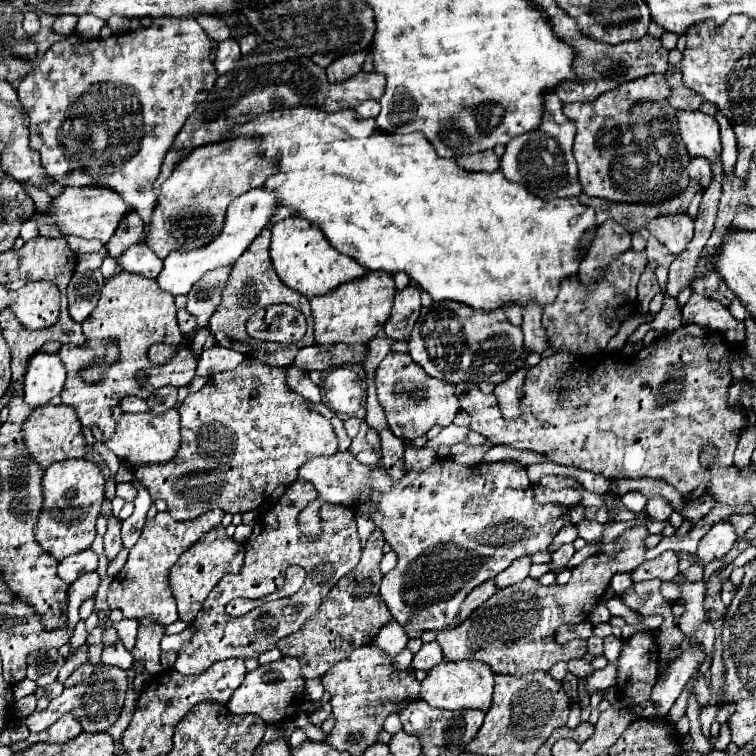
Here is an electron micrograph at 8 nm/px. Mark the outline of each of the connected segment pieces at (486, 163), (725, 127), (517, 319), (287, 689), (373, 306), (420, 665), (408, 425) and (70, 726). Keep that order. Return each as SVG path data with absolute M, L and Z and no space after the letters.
M482 151L482 153L472 153L466 157L458 157L456 159L458 167L466 169L466 171L496 171L498 169L498 157L494 151Z
M722 113L714 115L716 121L720 123L720 137L722 137L722 165L726 165L726 173L730 173L736 165L736 157L738 157L738 149L736 149L736 137L734 137L734 129L730 129L730 123L726 121L726 117L722 117Z
M509 303L506 306L507 307L503 307L502 309L508 321L510 321L513 325L520 326L523 320L522 307L515 303Z
M282 657L274 663L260 665L258 669L250 671L244 683L234 691L232 699L228 701L228 709L236 715L242 715L242 713L260 715L264 723L270 725L270 723L286 721L288 709L292 717L302 701L304 701L304 679L300 675L300 663L296 657Z
M372 271L370 275L352 283L344 283L322 297L312 297L310 305L312 305L312 317L314 317L316 345L326 349L332 349L332 345L336 343L366 345L370 339L376 337L376 333L388 321L390 309L394 303L394 293L396 293L396 287L394 287L392 275L382 271Z
M432 641L432 643L424 643L422 649L420 649L418 653L414 653L412 667L414 667L414 669L424 669L424 671L428 671L428 669L432 669L434 665L438 665L438 663L442 663L442 661L444 661L442 649L440 649L440 645L438 645L436 641Z
M388 353L384 357L376 371L376 387L378 399L386 411L388 425L392 433L402 441L412 441L426 435L432 425L450 425L460 411L454 387L446 381L426 377L426 373L422 373L422 367L414 365L414 361L410 361L410 355L404 353Z
M64 715L58 723L54 723L46 731L30 733L28 739L11 744L11 748L14 753L18 753L36 743L66 743L70 739L76 739L80 733L82 733L80 721L76 721L74 715Z

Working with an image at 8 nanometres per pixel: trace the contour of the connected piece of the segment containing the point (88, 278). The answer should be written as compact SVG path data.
M100 269L88 273L74 273L68 285L68 305L74 321L82 323L86 321L86 317L90 317L100 299L102 287L104 287L104 277Z

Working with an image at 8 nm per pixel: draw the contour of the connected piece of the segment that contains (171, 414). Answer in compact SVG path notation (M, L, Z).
M178 409L164 413L122 413L116 421L116 433L106 441L106 445L126 463L166 463L180 449L180 425Z

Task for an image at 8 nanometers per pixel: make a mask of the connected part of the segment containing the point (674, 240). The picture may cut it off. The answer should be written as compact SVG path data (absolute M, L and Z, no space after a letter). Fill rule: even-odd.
M676 213L658 217L648 225L648 231L666 245L666 249L676 257L678 253L686 251L690 237L694 235L694 221L688 213Z

